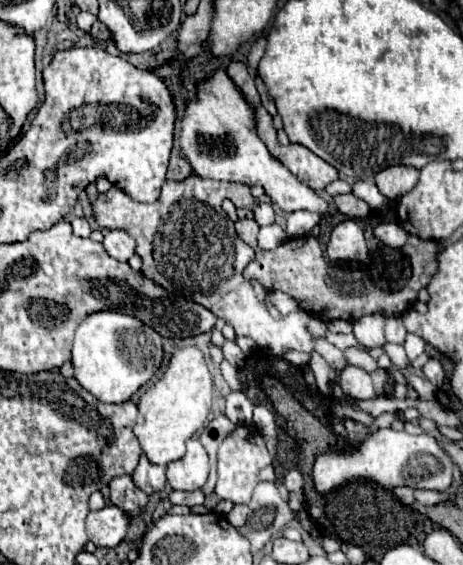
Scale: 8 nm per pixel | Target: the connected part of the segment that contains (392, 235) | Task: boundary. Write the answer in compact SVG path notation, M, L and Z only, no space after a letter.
M380 223L374 227L374 237L378 237L390 249L398 249L406 243L408 233L396 223Z

